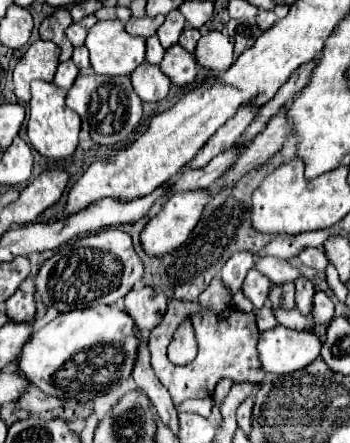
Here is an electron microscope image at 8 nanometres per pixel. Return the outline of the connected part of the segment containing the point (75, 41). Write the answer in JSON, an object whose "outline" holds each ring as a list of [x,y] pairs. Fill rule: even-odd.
{"outline":[[[85,16],[83,20],[79,20],[79,22],[73,22],[69,28],[67,28],[67,38],[69,38],[69,42],[73,44],[73,46],[81,46],[83,42],[85,42],[85,36],[87,36],[87,30],[93,26],[97,22],[97,18],[95,16]]]}

